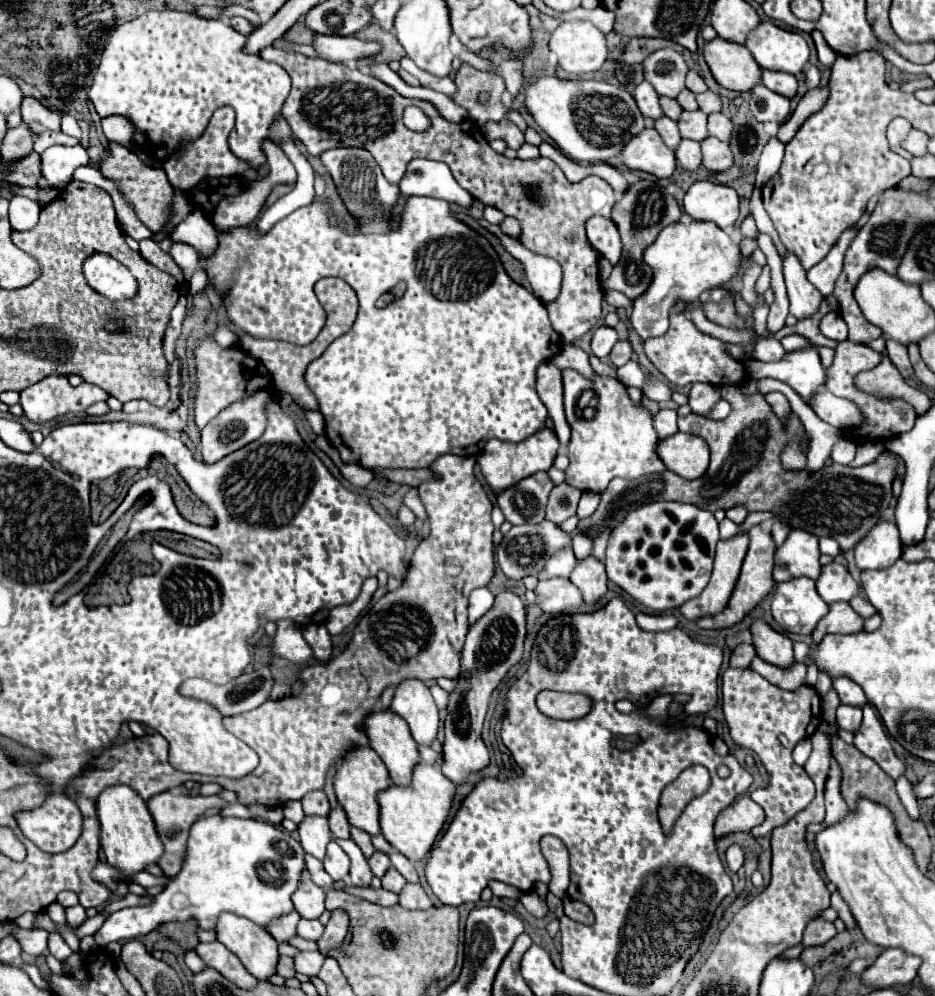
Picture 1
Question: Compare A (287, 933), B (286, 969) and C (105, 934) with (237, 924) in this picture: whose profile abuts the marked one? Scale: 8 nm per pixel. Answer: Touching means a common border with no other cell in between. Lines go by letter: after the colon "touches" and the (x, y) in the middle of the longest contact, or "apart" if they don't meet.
A: touches (271, 936)
B: touches (276, 964)
C: touches (241, 916)

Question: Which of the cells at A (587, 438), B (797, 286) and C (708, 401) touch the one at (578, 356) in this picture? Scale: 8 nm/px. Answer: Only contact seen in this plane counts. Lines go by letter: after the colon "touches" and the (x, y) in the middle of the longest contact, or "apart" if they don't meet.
A: touches (578, 372)
B: apart
C: apart

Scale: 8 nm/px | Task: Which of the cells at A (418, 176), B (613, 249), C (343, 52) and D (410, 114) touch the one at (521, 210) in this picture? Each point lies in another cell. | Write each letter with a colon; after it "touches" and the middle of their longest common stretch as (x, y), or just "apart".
A: touches (446, 165)
B: touches (588, 238)
C: touches (332, 60)
D: touches (422, 111)

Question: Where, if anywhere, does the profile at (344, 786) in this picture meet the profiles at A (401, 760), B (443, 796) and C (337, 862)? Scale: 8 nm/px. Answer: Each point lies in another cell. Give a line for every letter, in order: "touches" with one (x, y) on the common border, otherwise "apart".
A: touches (383, 762)
B: touches (378, 807)
C: apart

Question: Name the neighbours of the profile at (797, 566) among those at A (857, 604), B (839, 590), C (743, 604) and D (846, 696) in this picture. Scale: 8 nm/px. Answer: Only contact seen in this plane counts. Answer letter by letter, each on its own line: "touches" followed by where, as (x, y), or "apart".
A: apart
B: touches (820, 572)
C: touches (773, 566)
D: apart

